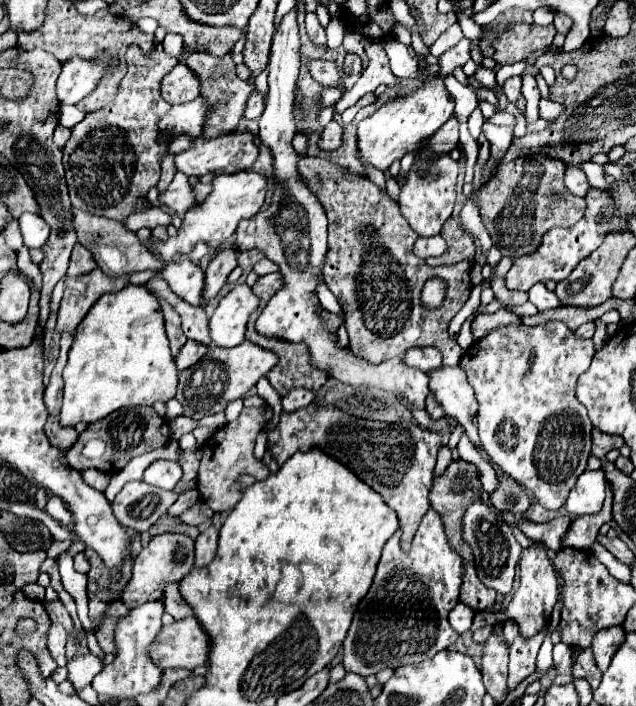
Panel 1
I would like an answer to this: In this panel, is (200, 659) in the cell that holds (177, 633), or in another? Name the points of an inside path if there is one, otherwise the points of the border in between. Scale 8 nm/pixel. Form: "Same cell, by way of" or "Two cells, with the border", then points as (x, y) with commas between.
Same cell, by way of (192, 646)

